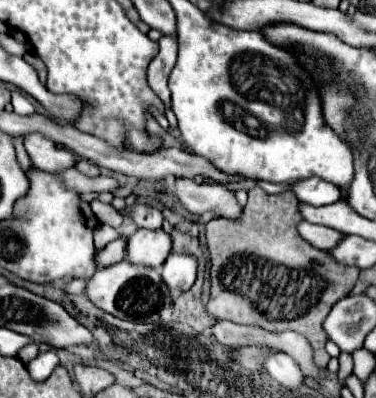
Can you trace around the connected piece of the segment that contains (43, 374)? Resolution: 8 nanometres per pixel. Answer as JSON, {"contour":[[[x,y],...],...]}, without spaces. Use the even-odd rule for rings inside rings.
{"contour":[[[45,351],[39,353],[31,363],[27,363],[27,371],[34,381],[44,381],[59,367],[59,357],[57,351]]]}

